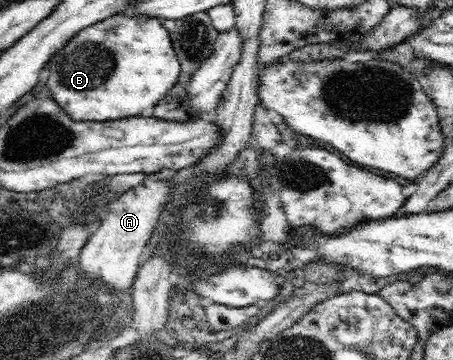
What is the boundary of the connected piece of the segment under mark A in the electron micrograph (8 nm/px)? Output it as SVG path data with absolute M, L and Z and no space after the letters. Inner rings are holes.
M169 171L162 175L160 180L152 179L148 174L136 187L131 187L123 192L117 199L112 199L105 217L98 222L99 229L89 237L83 247L79 259L79 269L92 277L101 279L107 288L113 291L126 291L134 283L139 257L143 255L143 249L149 243L151 234L158 221L164 220L161 216L163 206L168 201L171 191L172 174Z

